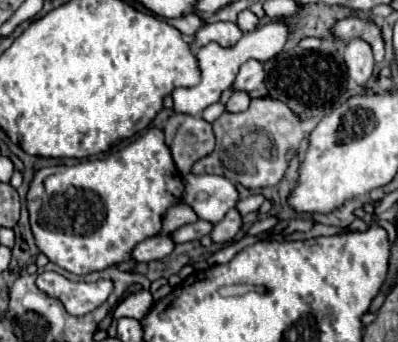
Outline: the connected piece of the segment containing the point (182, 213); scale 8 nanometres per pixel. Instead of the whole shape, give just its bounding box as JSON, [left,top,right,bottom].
[159,201,197,235]

